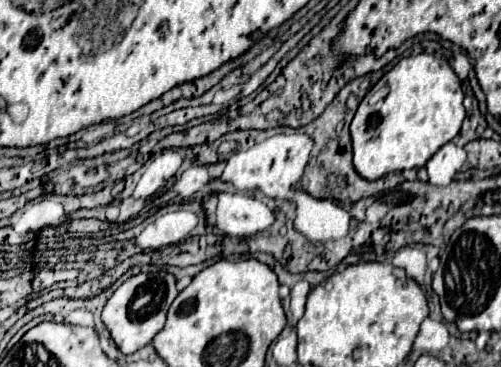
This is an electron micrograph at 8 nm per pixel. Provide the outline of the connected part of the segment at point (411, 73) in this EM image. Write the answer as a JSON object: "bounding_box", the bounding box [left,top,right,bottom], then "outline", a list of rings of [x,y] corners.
{"bounding_box":[349,54,466,180],"outline":[[[419,54],[399,60],[361,100],[355,118],[349,126],[353,142],[353,168],[365,180],[377,180],[395,170],[421,168],[427,160],[447,142],[451,142],[466,118],[463,108],[463,90],[457,74],[447,60],[435,58],[431,54]]]}

